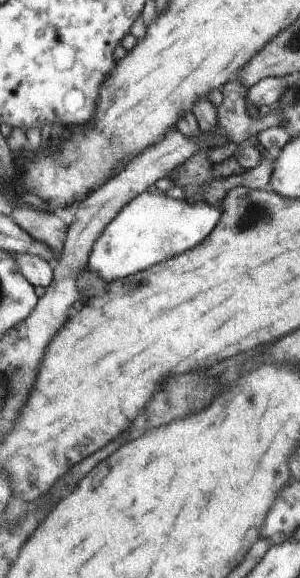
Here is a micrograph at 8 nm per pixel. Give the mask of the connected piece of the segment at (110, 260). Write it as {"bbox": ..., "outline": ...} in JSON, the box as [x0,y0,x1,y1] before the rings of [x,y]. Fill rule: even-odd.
{"bbox":[87,190,221,284],"outline":[[[146,190],[125,205],[122,211],[119,211],[118,215],[106,225],[106,229],[93,245],[87,268],[94,271],[94,275],[101,276],[107,284],[116,279],[130,277],[201,244],[212,233],[220,216],[221,207],[218,205],[209,205],[206,201],[192,203],[172,199],[163,193],[149,193]]]}

